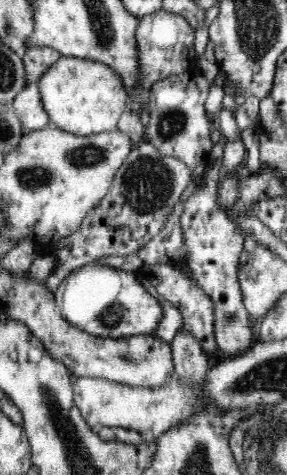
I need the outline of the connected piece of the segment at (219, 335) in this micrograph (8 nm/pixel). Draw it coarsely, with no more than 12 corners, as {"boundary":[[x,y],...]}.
{"boundary":[[224,142],[184,200],[186,265],[224,358],[251,348],[244,237],[217,203]]}

